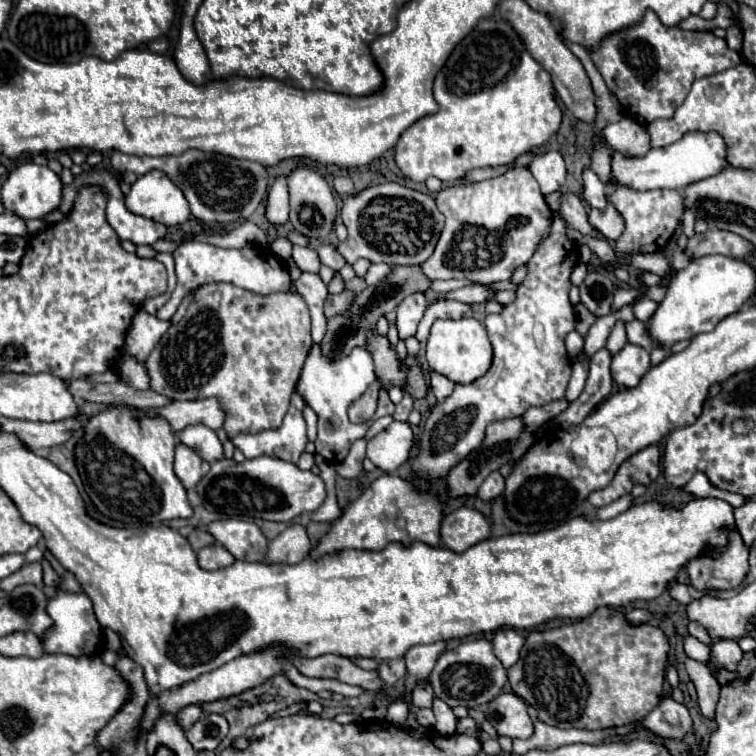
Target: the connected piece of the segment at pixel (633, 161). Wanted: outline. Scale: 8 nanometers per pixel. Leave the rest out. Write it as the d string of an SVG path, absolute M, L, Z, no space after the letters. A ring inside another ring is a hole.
M688 131L680 141L664 147L652 149L646 157L626 157L622 153L612 155L612 177L618 185L628 185L632 189L676 189L682 191L686 185L702 181L720 173L720 169L728 167L726 161L728 145L724 145L724 137L716 131Z

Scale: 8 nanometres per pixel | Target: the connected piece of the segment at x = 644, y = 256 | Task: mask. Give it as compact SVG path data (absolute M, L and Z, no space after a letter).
M636 253L628 257L628 265L642 269L642 271L650 271L656 275L666 275L670 269L670 263L666 257L662 257L660 253Z

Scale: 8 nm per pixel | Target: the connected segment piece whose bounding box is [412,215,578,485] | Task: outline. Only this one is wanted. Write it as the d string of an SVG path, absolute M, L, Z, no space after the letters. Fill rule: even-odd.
M556 215L552 221L552 231L546 237L546 241L536 249L532 259L526 263L528 275L516 289L516 299L502 307L496 315L486 315L486 331L494 347L494 361L486 375L480 379L468 383L468 385L456 385L454 391L440 403L436 403L426 421L424 431L418 441L418 453L412 459L412 473L430 485L438 483L448 475L448 471L458 465L470 451L480 447L484 439L484 429L488 423L506 419L506 417L520 417L528 407L546 405L550 401L562 399L566 393L566 385L570 379L570 359L564 349L564 337L574 331L576 327L576 315L574 305L568 299L570 293L570 273L578 265L578 245L568 239L566 235L566 221L562 215Z

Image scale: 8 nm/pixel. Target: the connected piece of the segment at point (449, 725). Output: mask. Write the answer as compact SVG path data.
M434 699L434 705L432 705L432 711L436 715L436 731L442 735L442 737L452 737L456 733L456 717L452 713L452 709L448 705L444 705L444 701L440 699Z

